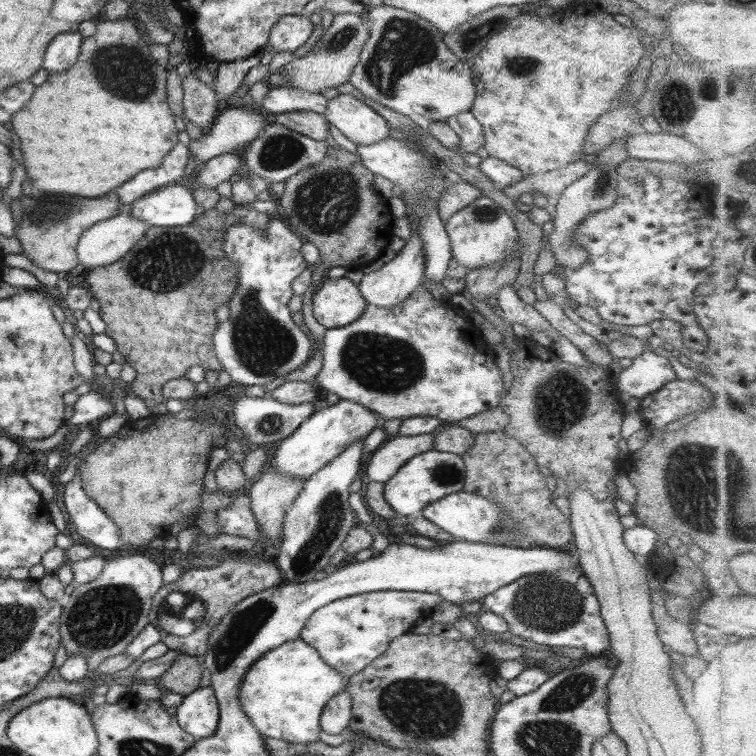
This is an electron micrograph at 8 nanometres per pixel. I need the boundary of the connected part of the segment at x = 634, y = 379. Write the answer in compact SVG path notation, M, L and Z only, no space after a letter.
M645 351L633 360L631 366L618 374L616 386L619 393L642 400L676 379L669 360Z

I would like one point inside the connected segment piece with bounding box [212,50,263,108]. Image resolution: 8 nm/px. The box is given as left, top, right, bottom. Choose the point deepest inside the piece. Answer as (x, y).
(230, 74)

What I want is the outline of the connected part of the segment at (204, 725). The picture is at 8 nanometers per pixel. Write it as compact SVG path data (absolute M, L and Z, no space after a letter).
M209 685L187 694L177 706L176 716L179 725L196 740L212 736L220 718L215 690Z

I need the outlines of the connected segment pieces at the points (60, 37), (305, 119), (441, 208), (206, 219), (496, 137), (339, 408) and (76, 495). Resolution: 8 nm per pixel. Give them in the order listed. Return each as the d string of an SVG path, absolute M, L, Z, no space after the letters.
M78 32L57 34L48 45L43 68L48 72L60 72L72 68L77 61L83 36Z
M301 110L300 112L276 115L271 120L317 141L325 141L326 138L329 138L330 125L323 114Z
M466 181L448 184L445 187L444 194L437 202L440 220L446 224L456 212L460 212L460 210L472 204L473 200L482 196L483 194L479 188L472 186Z
M236 205L235 209L230 213L218 212L216 211L216 208L206 211L201 210L201 212L197 214L195 221L187 224L186 226L166 228L151 226L146 231L144 238L141 238L140 242L137 242L130 249L130 252L127 252L124 255L124 258L120 257L120 260L110 263L107 267L93 268L87 275L86 279L90 286L88 290L92 293L92 296L98 300L101 308L99 310L100 316L102 321L107 325L105 334L114 340L116 347L118 347L117 351L122 354L122 356L126 357L128 365L136 371L136 380L129 385L132 387L132 392L134 392L136 397L142 399L150 411L155 406L165 402L165 397L162 396L164 385L166 385L170 380L183 378L189 368L198 365L204 368L205 371L216 371L218 373L224 371L222 364L217 360L212 337L214 337L214 333L216 333L216 328L218 327L216 310L218 310L220 306L224 306L224 304L229 304L236 292L237 286L239 285L239 280L237 279L239 268L227 259L226 253L223 251L223 240L225 237L224 233L226 232L226 227L234 226L235 224L247 224L248 226L257 228L258 230L266 230L266 227L269 225L269 216L256 209L252 210L252 208L248 207L237 208Z
M589 2L556 10L548 18L526 12L513 18L471 61L476 98L470 111L482 127L489 156L519 168L524 175L550 173L584 158L588 129L599 116L617 108L617 98L629 76L646 56L640 38L649 31L638 30L636 25L626 27Z
M339 400L334 405L318 405L314 411L290 436L283 438L268 470L276 470L278 474L290 475L295 479L309 480L324 468L336 456L342 455L345 449L352 446L357 440L367 437L374 428L379 417L369 408L350 402Z
M80 474L64 485L64 506L72 518L72 528L82 538L106 550L122 546L118 525L105 519L101 508L84 492Z

